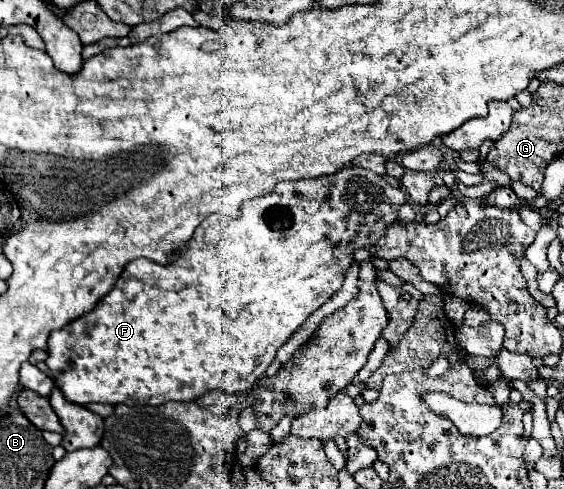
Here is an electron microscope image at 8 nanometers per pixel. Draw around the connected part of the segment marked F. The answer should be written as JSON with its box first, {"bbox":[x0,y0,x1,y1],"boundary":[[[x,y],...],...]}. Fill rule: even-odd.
{"bbox":[47,167,405,405],"boundary":[[[345,167],[333,175],[319,177],[319,179],[303,179],[303,181],[283,181],[279,183],[269,195],[245,201],[241,205],[239,217],[227,217],[223,213],[211,213],[197,229],[195,237],[191,239],[185,249],[179,251],[167,265],[157,265],[147,259],[135,259],[125,267],[121,277],[117,279],[115,287],[99,299],[91,313],[77,317],[63,329],[57,329],[49,337],[47,349],[47,367],[51,369],[51,377],[55,385],[63,391],[63,397],[77,405],[89,403],[109,403],[109,405],[163,405],[167,401],[193,401],[201,395],[221,389],[221,391],[251,391],[257,381],[263,377],[265,369],[273,363],[277,349],[307,321],[307,317],[317,311],[325,301],[333,297],[343,285],[345,271],[353,263],[353,251],[365,249],[367,245],[375,245],[383,235],[387,225],[397,219],[397,209],[405,203],[405,195],[401,189],[391,187],[385,183],[377,173],[359,169],[359,167]]]}

